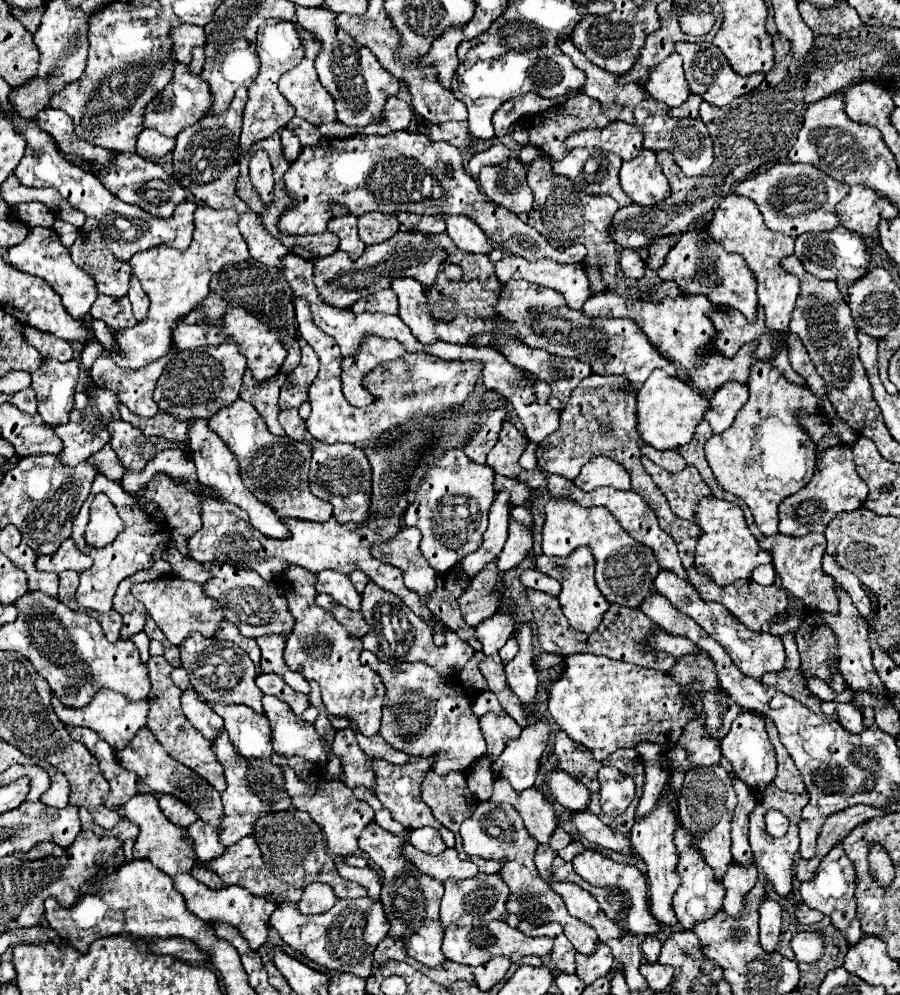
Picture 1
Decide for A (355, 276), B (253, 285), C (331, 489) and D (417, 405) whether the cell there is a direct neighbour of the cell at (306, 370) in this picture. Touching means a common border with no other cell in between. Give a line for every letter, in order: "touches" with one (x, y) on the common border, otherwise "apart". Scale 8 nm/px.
A: apart
B: touches (300, 357)
C: touches (289, 408)
D: touches (318, 364)

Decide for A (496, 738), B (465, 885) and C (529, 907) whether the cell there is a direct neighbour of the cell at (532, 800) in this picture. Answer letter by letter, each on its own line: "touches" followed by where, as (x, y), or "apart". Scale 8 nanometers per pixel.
A: apart
B: apart
C: touches (519, 816)

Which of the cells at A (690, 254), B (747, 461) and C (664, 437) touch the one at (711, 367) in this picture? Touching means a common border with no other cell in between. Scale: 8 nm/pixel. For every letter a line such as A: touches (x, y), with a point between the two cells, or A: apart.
A: touches (704, 295)
B: touches (749, 371)
C: touches (696, 389)

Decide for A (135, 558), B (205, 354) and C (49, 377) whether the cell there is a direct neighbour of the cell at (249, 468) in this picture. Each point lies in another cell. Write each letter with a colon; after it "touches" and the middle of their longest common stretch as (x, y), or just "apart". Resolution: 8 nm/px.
A: apart
B: touches (222, 408)
C: apart

